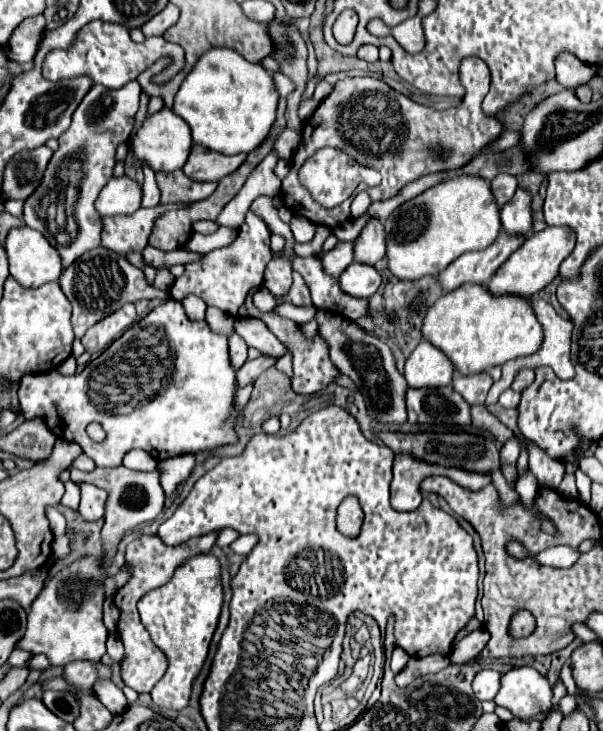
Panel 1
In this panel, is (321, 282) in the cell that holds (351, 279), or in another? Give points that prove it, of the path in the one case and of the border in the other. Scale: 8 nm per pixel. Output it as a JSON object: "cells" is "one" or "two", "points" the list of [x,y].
{"cells":"two","points":[[339,277],[340,288],[344,292],[347,292],[352,296],[356,296],[356,298],[369,299]]}

